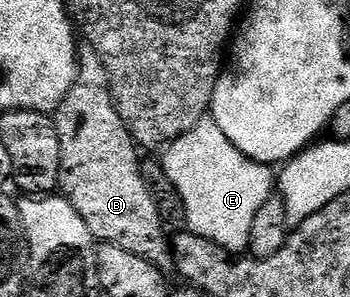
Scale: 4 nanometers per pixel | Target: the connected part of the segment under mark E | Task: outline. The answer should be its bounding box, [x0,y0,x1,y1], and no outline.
[161,120,277,256]

